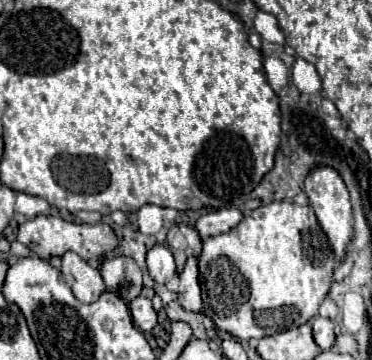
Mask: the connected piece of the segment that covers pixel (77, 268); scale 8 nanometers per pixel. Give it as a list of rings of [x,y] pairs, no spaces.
[[[67,252],[63,256],[61,272],[79,302],[91,304],[105,292],[105,284],[99,270],[75,252]]]

